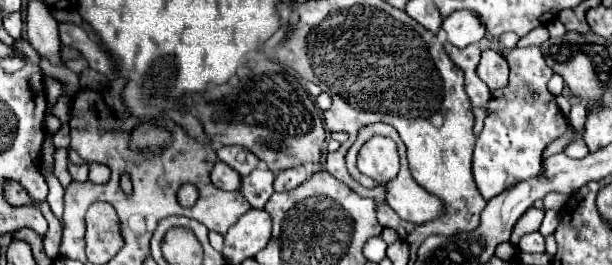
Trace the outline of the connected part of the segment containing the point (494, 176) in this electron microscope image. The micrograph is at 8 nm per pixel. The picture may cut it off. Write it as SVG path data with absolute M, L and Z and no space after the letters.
M512 48L506 60L510 64L510 82L506 88L492 92L484 128L474 148L474 180L486 200L522 180L538 176L546 146L568 130L556 98L548 90L548 80L554 72L546 66L540 48Z

